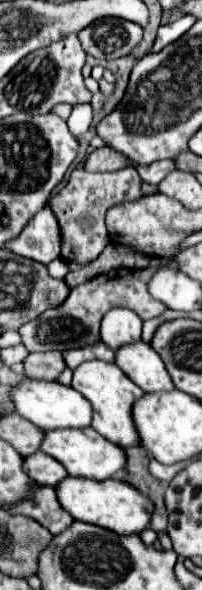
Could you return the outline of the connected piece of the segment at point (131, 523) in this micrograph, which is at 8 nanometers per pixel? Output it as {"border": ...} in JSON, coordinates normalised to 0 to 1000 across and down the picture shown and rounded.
{"border":[[[366,807],[317,810],[277,824],[277,837],[297,844],[297,854],[317,864],[347,868],[366,881],[515,892],[594,908],[644,908],[644,905],[693,905],[743,892],[743,878],[762,868],[762,851],[693,837],[673,827],[653,827],[634,817],[594,814],[396,814]]]}

